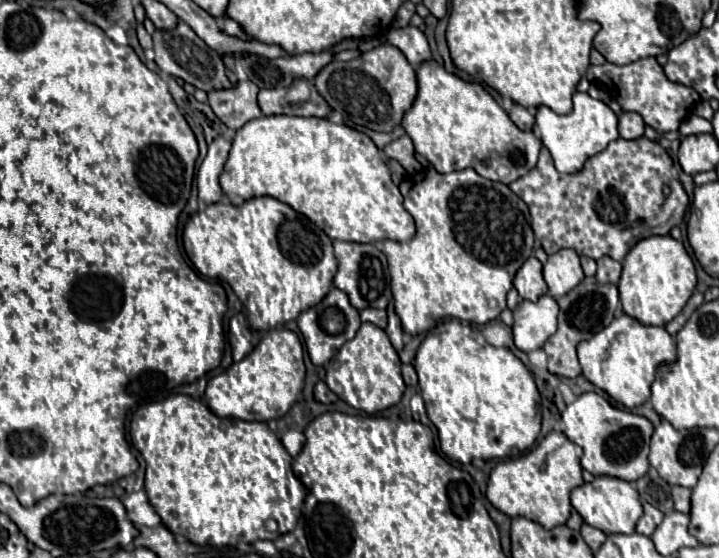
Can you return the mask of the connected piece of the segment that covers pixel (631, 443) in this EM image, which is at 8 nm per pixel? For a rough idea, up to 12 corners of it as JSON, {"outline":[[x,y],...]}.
{"outline":[[582,393],[562,413],[594,477],[648,473],[652,423]]}

